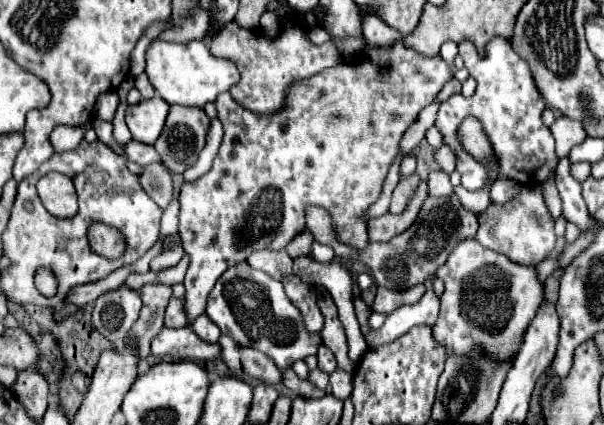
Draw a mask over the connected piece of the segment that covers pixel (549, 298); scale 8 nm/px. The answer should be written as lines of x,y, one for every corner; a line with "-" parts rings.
556,270
548,280
546,280
546,302
548,304
556,304
558,302
558,286
560,286
560,278
562,278
564,270

